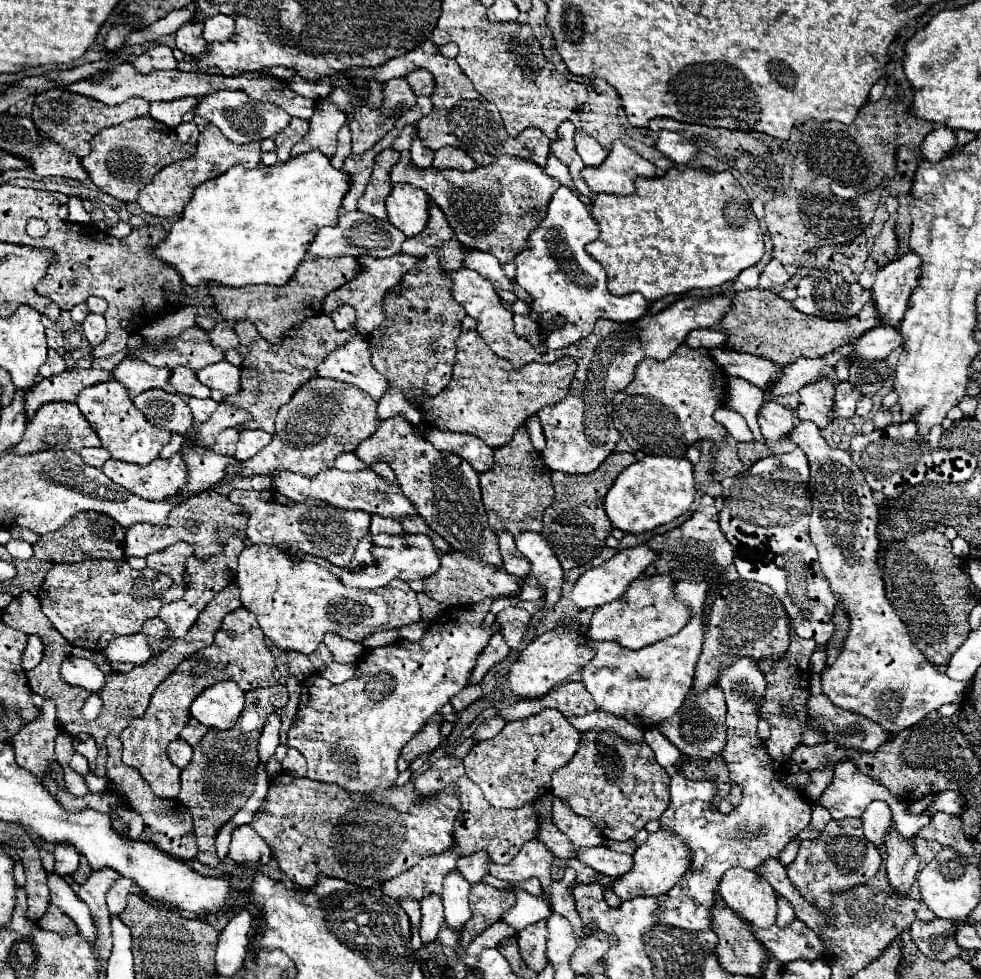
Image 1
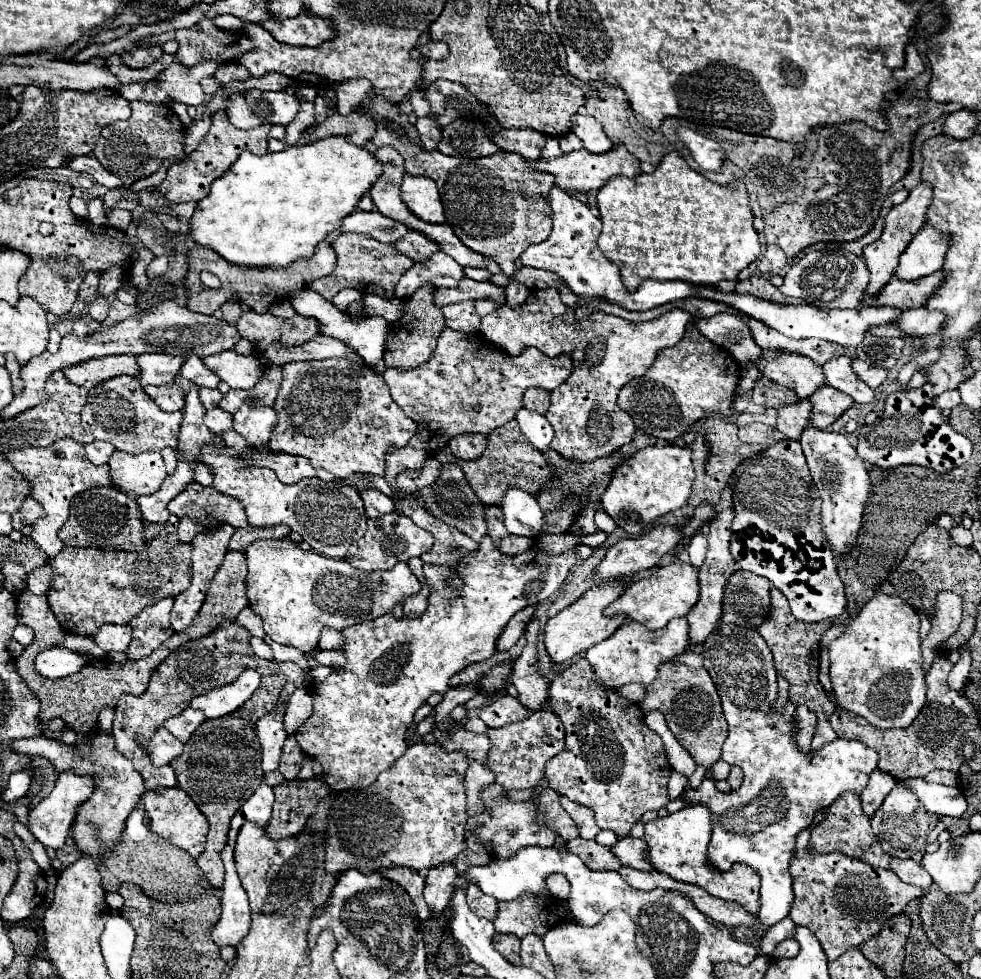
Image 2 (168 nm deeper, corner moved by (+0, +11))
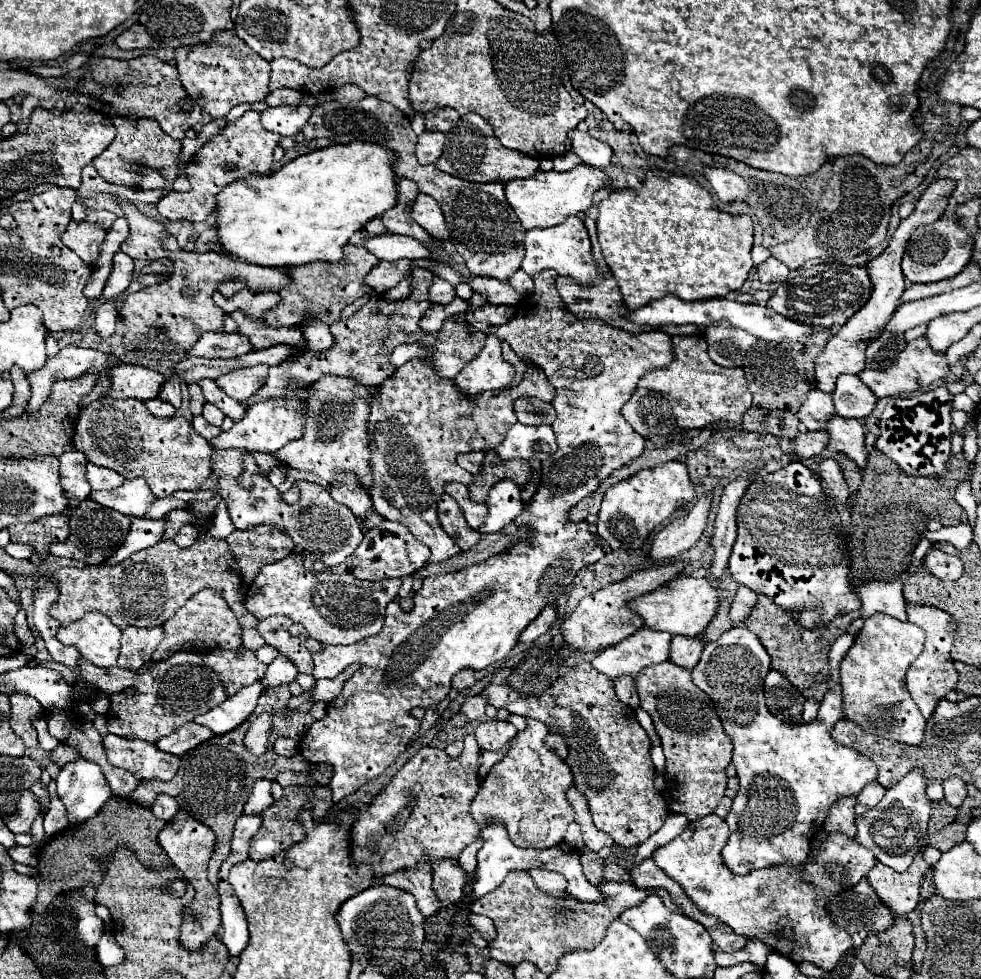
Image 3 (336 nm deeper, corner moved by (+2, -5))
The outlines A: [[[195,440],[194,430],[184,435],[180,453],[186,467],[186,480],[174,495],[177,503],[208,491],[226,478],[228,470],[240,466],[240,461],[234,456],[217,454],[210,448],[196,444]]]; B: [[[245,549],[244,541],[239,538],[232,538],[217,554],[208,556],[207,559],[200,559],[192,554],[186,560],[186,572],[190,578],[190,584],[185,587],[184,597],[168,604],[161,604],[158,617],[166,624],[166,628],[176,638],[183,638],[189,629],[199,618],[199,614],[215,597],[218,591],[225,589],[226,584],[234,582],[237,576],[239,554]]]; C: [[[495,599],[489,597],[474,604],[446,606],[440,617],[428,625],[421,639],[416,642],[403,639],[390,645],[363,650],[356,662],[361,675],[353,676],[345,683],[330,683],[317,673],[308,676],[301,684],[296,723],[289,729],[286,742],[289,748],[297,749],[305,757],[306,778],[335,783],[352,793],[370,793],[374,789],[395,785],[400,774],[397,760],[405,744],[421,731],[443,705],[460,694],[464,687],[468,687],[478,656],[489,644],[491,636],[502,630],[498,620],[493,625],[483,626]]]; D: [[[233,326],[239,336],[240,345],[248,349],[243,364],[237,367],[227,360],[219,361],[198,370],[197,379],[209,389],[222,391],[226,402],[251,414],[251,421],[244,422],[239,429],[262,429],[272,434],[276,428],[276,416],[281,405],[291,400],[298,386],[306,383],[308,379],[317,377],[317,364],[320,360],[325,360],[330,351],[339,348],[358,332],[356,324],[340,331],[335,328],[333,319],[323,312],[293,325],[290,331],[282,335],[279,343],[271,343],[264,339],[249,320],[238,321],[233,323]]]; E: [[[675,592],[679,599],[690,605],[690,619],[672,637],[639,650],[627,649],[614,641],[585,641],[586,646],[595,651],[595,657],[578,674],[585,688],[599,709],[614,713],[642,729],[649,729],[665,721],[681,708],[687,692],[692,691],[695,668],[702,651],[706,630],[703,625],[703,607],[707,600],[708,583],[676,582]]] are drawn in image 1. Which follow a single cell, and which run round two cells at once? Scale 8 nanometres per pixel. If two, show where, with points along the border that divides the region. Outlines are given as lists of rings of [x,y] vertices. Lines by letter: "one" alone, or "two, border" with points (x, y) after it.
A: one
B: one
C: one
D: two, border (240, 367), (241, 389), (235, 394), (225, 396)
E: one

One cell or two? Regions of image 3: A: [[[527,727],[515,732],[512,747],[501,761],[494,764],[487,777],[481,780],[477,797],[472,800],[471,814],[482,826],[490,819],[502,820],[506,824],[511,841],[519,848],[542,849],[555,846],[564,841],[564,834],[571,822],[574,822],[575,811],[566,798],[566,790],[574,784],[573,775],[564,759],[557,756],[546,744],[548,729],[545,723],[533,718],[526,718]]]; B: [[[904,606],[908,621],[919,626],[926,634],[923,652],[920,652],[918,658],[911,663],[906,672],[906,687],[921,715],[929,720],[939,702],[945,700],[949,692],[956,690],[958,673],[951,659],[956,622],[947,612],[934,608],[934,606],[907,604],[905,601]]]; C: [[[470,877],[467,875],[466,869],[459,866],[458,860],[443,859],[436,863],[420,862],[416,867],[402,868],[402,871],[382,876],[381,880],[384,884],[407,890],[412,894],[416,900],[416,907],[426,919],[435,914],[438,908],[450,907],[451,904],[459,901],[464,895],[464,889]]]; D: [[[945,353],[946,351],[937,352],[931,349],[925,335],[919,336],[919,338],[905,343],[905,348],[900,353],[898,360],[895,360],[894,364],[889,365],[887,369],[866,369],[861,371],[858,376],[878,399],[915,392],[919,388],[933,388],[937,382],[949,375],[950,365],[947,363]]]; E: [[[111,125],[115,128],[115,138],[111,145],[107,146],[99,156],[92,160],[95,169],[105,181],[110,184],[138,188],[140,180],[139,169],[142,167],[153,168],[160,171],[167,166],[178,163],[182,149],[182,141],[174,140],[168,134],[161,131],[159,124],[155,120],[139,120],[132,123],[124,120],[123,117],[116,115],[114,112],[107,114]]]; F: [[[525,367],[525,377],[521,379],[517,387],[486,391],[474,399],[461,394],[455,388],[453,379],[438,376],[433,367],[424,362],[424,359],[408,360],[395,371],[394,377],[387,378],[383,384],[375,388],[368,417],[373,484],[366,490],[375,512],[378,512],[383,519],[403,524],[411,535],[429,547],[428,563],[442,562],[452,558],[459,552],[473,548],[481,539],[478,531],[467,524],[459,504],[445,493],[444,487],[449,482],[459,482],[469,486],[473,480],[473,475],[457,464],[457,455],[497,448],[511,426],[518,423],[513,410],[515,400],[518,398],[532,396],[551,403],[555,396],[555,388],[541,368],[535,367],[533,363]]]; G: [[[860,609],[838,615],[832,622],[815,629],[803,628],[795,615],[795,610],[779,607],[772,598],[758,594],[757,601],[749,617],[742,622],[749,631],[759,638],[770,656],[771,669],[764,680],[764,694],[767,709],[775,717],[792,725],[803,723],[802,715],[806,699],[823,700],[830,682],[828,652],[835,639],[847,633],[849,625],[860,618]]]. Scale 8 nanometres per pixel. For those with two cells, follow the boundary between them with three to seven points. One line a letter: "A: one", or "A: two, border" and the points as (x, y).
A: one
B: one
C: two, border (432, 863), (431, 884), (440, 906)
D: one
E: one
F: two, border (444, 492), (437, 502), (437, 517), (444, 531), (462, 550)
G: two, border (771, 669), (779, 671), (806, 698)

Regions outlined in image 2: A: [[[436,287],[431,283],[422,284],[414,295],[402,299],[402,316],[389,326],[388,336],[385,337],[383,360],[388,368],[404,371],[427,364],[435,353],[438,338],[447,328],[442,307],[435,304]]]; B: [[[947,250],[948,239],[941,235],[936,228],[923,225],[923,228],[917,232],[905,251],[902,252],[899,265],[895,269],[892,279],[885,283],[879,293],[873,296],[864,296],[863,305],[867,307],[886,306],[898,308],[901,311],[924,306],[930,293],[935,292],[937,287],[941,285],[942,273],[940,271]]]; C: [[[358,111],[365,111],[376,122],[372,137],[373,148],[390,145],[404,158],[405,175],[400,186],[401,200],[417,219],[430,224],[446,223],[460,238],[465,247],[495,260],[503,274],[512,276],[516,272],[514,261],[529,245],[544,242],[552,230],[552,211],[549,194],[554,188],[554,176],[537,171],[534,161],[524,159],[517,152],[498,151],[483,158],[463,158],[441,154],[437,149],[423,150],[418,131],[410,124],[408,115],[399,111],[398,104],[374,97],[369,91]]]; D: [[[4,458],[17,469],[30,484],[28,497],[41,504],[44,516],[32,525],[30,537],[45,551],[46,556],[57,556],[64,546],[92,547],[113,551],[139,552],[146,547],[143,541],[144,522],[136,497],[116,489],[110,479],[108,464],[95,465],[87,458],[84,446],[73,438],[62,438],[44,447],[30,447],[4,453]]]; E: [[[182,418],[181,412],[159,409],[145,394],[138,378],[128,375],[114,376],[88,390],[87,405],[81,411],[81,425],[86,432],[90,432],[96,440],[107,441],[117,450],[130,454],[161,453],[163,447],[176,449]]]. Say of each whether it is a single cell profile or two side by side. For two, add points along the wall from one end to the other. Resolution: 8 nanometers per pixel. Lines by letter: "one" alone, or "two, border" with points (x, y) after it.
A: one
B: two, border (939, 271), (912, 281), (892, 278)
C: two, border (406, 173), (428, 176), (434, 182), (446, 222)
D: two, border (115, 489), (108, 486), (90, 487), (70, 501), (66, 520), (56, 533), (64, 545)
E: one

